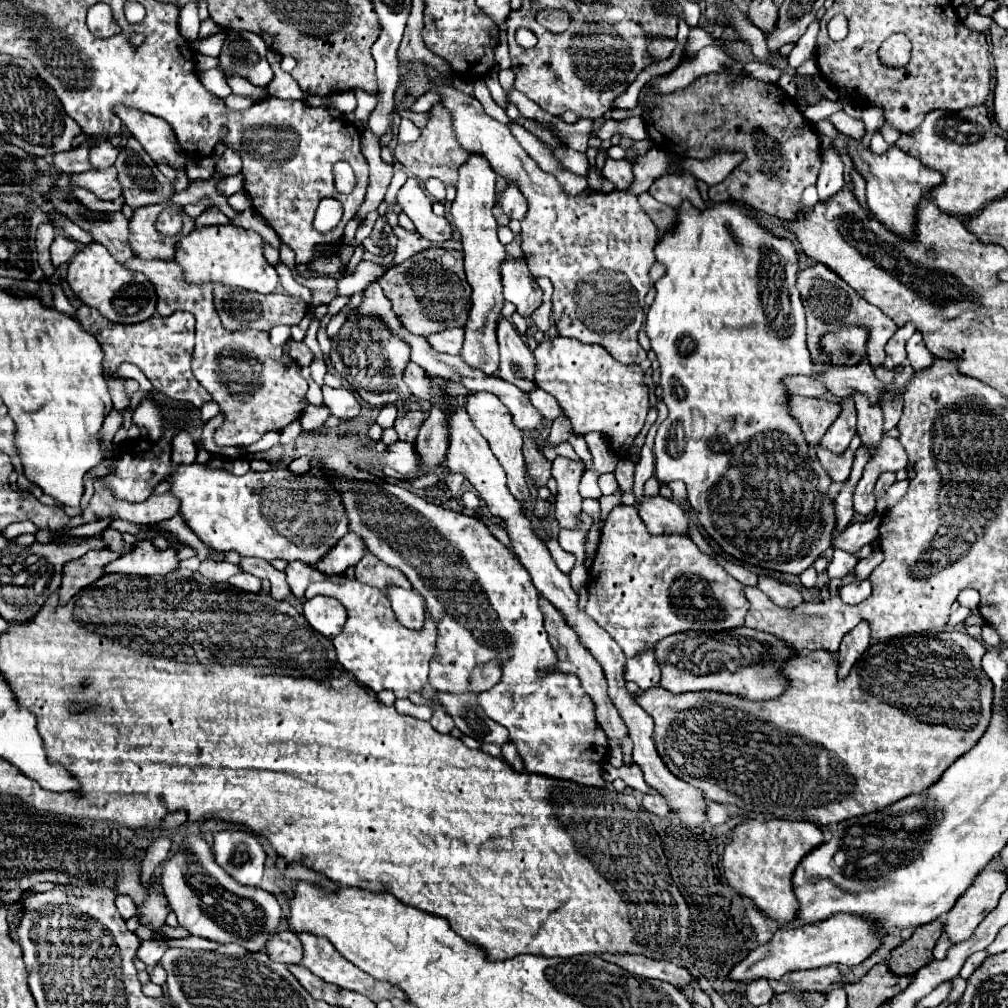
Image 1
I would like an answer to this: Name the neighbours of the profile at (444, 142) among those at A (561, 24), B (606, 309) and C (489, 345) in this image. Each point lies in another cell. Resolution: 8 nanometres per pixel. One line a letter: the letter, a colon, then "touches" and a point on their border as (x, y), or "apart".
A: apart
B: touches (453, 128)
C: touches (459, 166)

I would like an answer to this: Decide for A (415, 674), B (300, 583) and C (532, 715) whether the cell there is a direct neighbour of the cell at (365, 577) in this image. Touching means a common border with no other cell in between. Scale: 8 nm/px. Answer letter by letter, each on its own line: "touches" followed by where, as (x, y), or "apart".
A: touches (373, 587)
B: apart
C: touches (392, 566)

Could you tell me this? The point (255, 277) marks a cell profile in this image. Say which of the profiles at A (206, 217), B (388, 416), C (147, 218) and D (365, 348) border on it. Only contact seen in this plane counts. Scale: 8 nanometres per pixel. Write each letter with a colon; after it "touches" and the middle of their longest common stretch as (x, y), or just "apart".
A: touches (212, 225)
B: apart
C: touches (179, 242)
D: apart

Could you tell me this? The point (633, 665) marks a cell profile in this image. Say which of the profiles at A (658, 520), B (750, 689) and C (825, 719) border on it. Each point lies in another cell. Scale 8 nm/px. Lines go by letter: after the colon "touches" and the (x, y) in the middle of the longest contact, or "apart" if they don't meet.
A: apart
B: touches (657, 665)
C: touches (649, 688)

